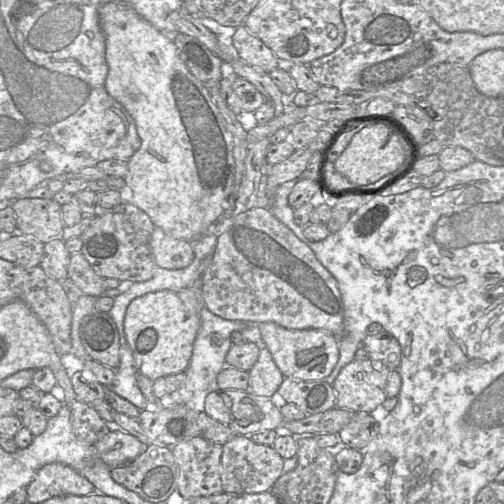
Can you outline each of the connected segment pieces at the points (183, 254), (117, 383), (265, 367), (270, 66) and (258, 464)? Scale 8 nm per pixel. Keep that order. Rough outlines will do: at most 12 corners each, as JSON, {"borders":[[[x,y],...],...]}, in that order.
{"borders":[[[154,227],[150,248],[155,264],[183,269],[194,260],[193,242]],[[120,339],[120,364],[110,387],[141,411],[147,400],[137,384],[132,350]],[[261,347],[249,371],[249,391],[270,399],[284,378],[270,351]],[[244,25],[232,43],[239,58],[266,73],[278,58]],[[237,435],[223,445],[232,496],[270,491],[284,473],[273,446]]]}

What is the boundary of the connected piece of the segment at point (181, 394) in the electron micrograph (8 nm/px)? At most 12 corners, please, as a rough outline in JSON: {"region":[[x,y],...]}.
{"region":[[204,306],[186,380],[160,398],[160,406],[185,405],[215,385],[245,323],[223,319]]}

